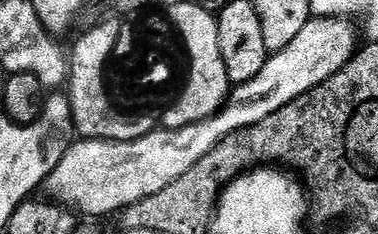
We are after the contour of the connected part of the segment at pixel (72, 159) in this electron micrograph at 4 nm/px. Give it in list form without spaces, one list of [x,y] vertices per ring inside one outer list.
[[[346,16],[311,17],[287,46],[267,57],[264,68],[260,68],[252,80],[237,83],[231,89],[226,105],[218,113],[202,122],[179,130],[155,128],[131,142],[109,142],[99,138],[75,141],[50,174],[49,197],[63,207],[102,218],[105,214],[117,215],[126,207],[160,192],[160,188],[168,188],[168,184],[180,180],[196,160],[208,156],[224,136],[256,124],[264,120],[264,116],[272,116],[272,112],[280,112],[284,104],[304,96],[304,92],[316,88],[328,80],[328,76],[344,68],[359,45],[350,22]]]

